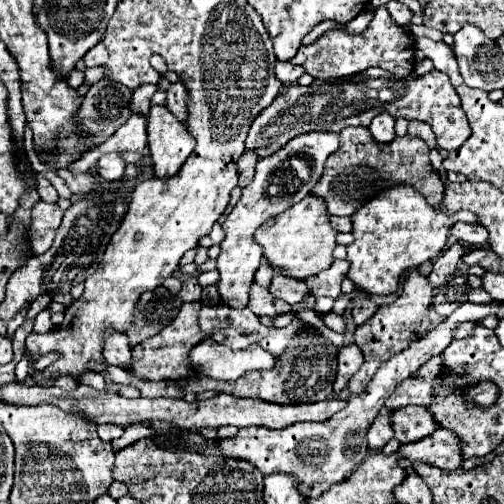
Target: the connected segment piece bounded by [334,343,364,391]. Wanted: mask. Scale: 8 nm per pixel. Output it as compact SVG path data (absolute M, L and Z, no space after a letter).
M356 343L344 345L338 351L338 377L334 381L334 391L342 391L346 387L346 383L350 381L350 377L360 369L362 363L364 363L364 359L362 359L360 347L356 347Z

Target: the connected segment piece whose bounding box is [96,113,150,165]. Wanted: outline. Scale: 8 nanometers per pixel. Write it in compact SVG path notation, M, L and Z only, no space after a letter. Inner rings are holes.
M136 113L130 115L130 119L112 135L108 137L100 147L100 153L124 153L124 151L138 151L142 153L146 159L144 163L150 165L150 155L148 155L148 147L146 147L146 117L140 117Z

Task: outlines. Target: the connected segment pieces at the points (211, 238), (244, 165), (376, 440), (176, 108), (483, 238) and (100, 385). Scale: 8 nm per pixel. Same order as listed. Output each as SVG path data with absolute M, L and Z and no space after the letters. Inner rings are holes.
M214 223L212 231L210 231L206 237L202 237L199 243L204 247L212 247L212 245L220 245L222 239L224 239L224 229L222 229L220 223Z
M244 151L244 155L240 157L238 163L238 171L240 171L240 179L238 179L238 187L246 187L252 179L254 179L254 167L256 167L258 155L254 151Z
M382 407L378 417L368 429L368 447L382 449L392 437L394 437L394 431L392 431L392 421L390 421L390 409Z
M182 81L174 83L166 93L168 93L168 99L166 99L168 109L170 109L180 121L186 121L186 119L188 119L188 89L184 87L184 83L182 83Z
M456 223L452 227L452 235L460 243L470 243L476 247L488 247L488 231L480 225L470 225L470 223Z
M86 373L80 383L92 385L94 389L106 389L106 381L104 381L104 375L102 373Z

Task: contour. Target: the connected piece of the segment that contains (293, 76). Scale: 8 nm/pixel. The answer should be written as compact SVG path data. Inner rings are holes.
M278 61L276 63L276 77L282 81L282 83L296 83L300 77L302 77L302 73L304 73L304 67L302 65L294 65L294 63L290 63L290 61L286 61L286 63L282 63L282 61Z

